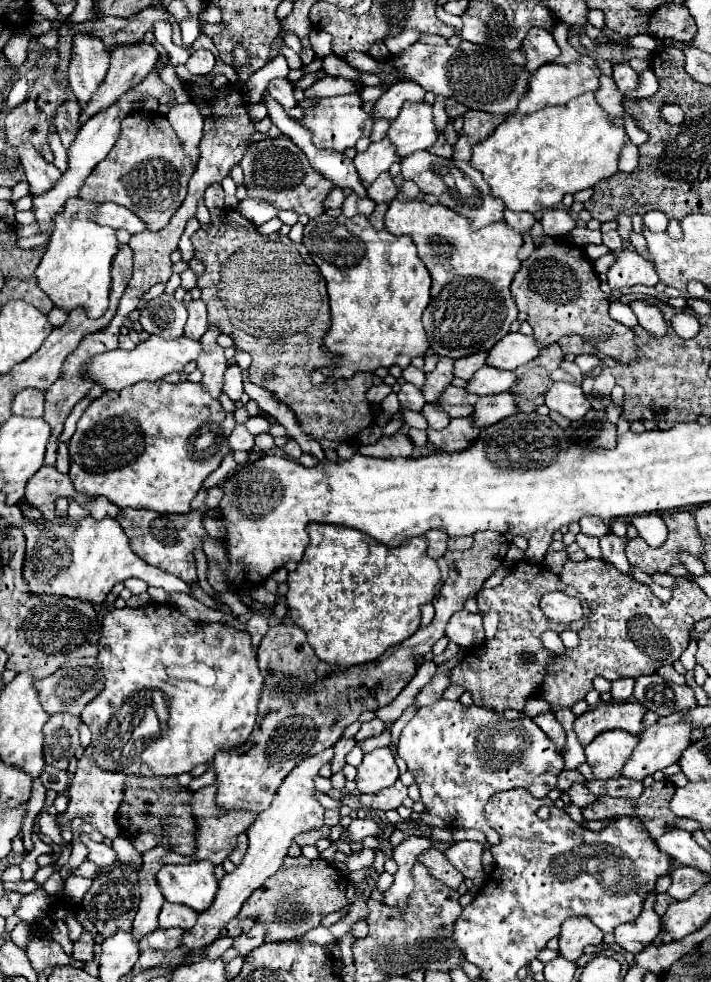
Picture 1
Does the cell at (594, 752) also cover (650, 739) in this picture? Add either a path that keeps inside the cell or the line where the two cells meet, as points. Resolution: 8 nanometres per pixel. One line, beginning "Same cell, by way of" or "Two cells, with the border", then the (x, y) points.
Two cells, with the border (622, 776), (625, 762), (627, 762), (635, 746), (639, 743), (638, 736)

